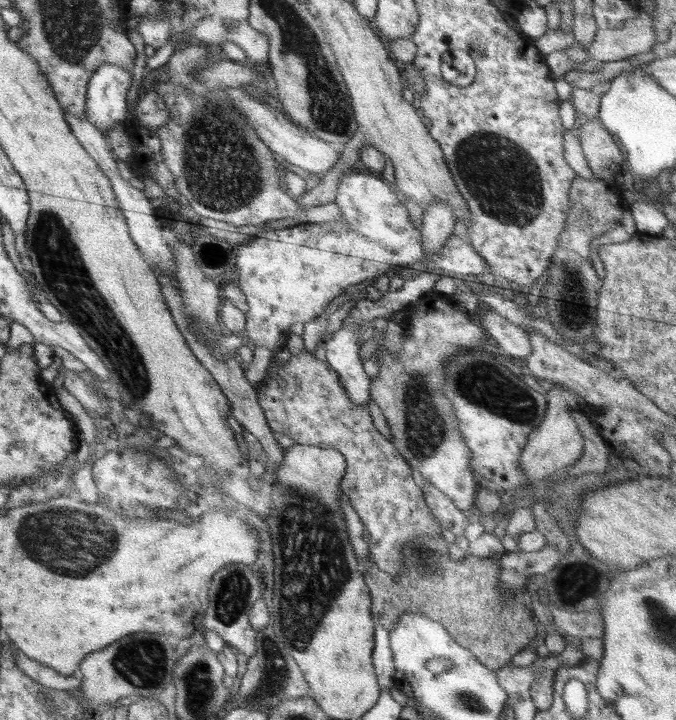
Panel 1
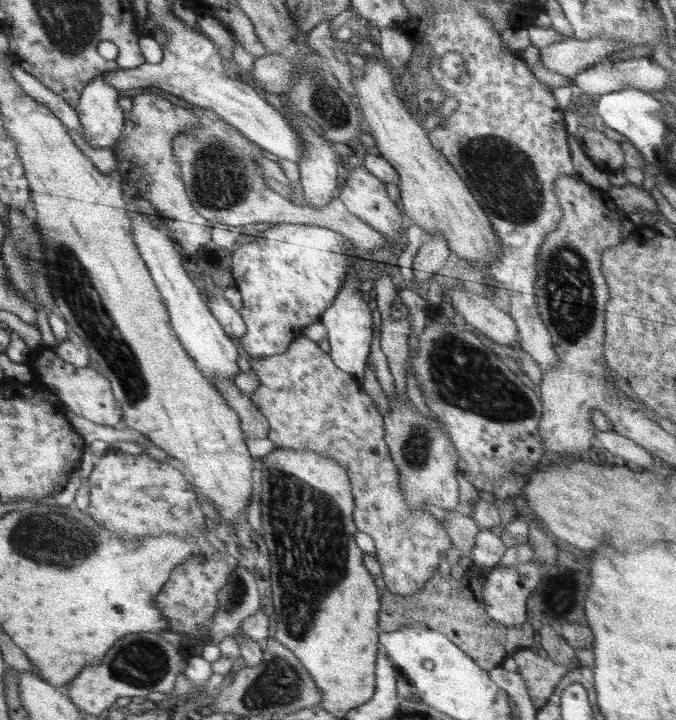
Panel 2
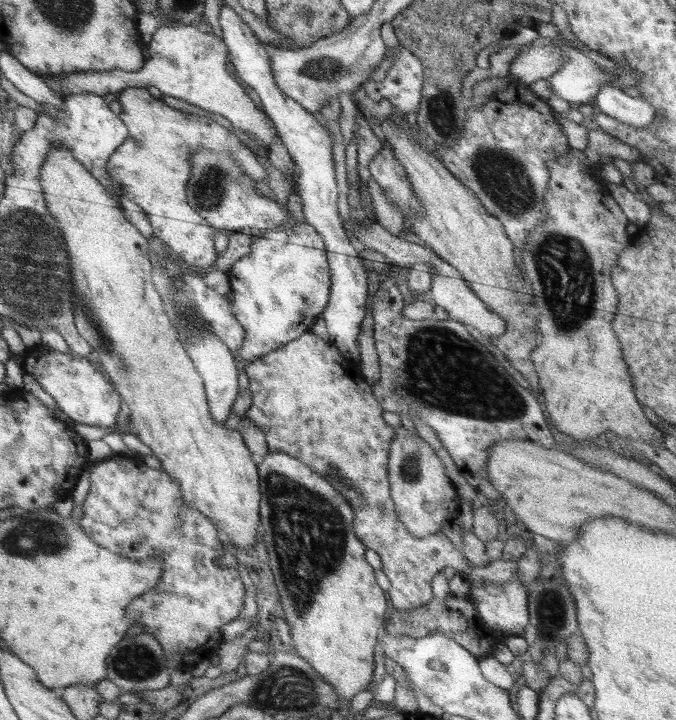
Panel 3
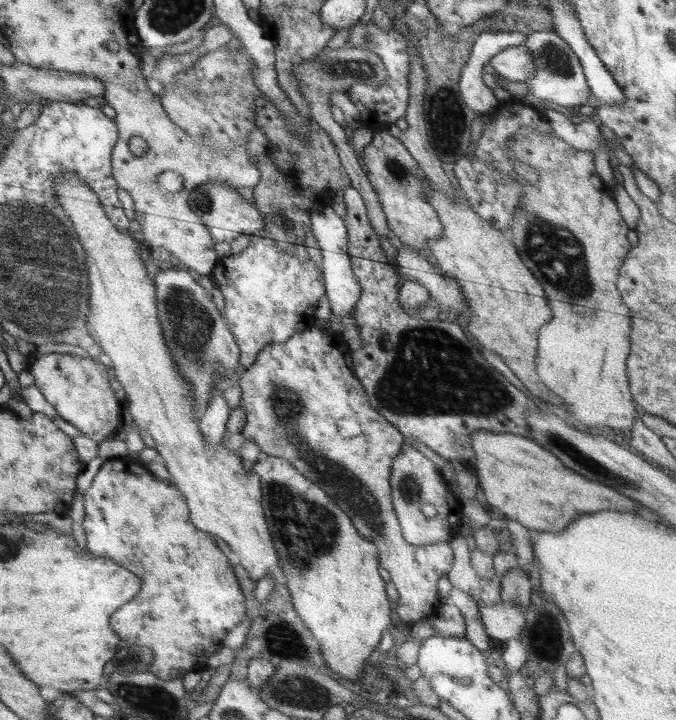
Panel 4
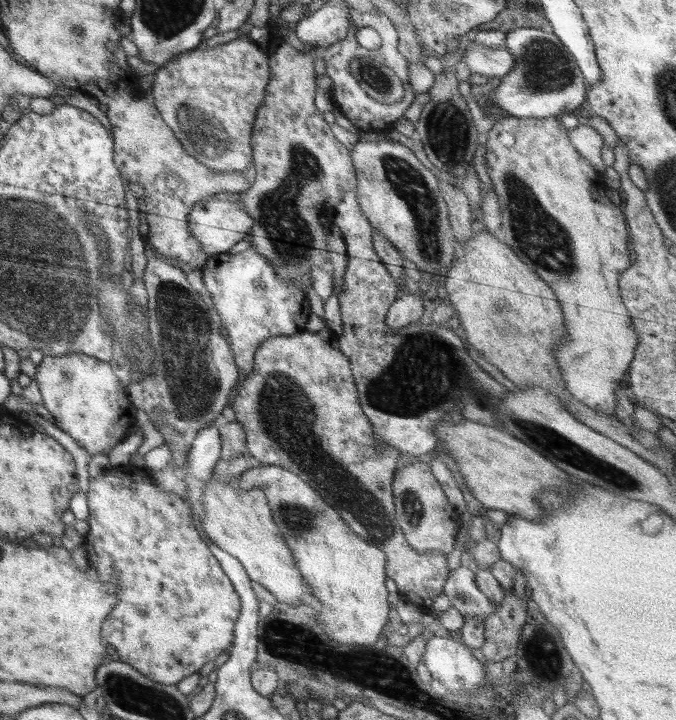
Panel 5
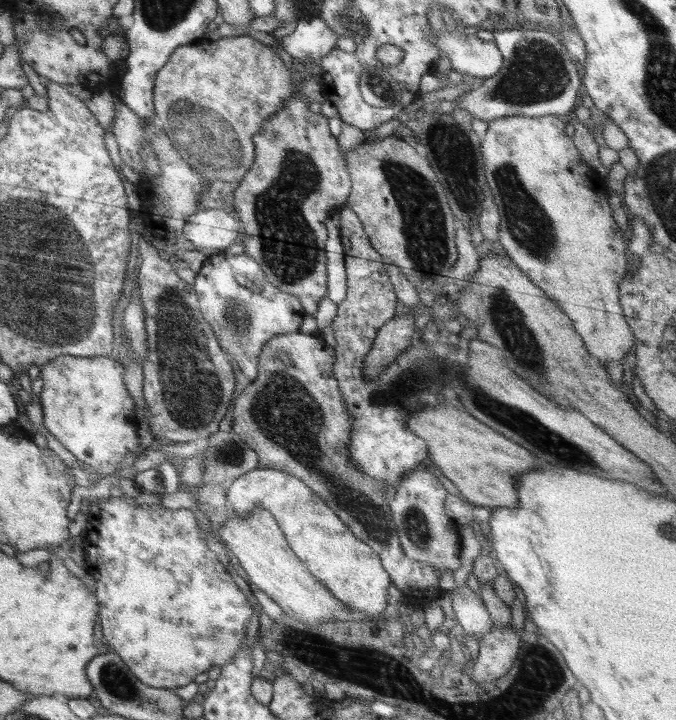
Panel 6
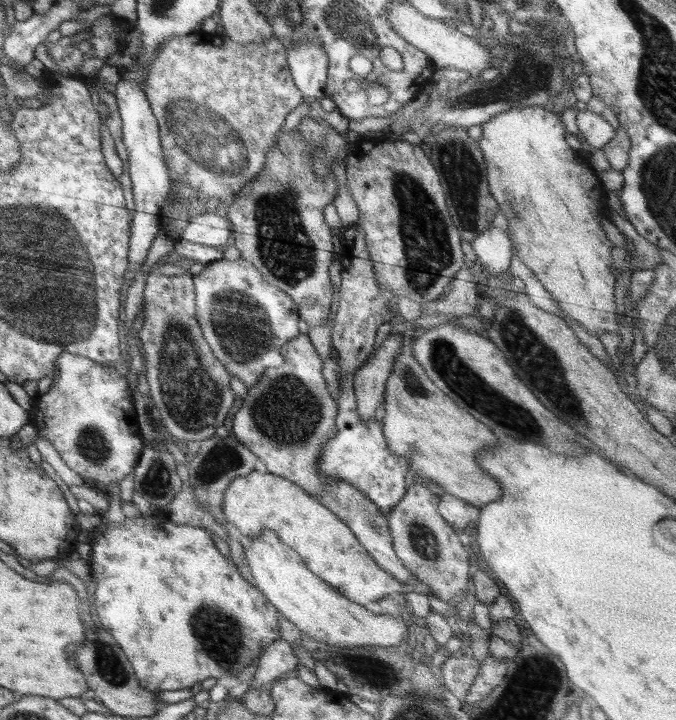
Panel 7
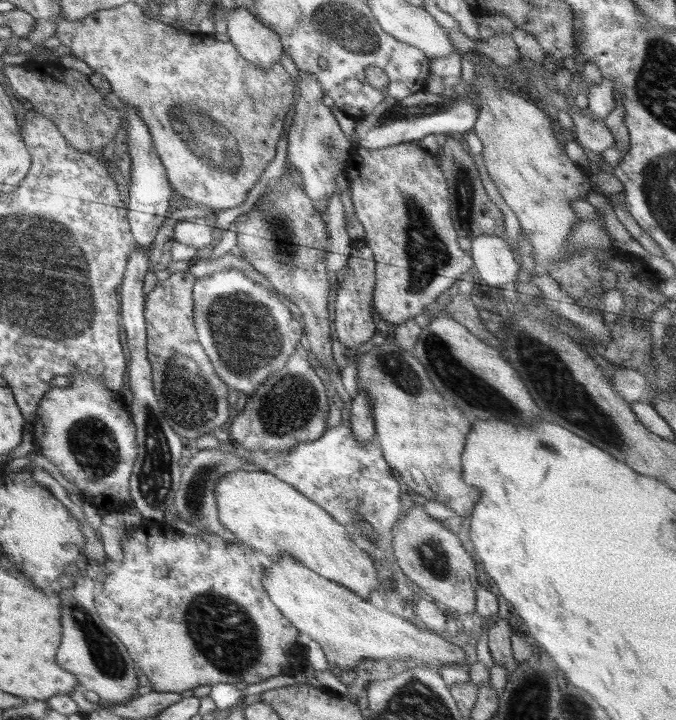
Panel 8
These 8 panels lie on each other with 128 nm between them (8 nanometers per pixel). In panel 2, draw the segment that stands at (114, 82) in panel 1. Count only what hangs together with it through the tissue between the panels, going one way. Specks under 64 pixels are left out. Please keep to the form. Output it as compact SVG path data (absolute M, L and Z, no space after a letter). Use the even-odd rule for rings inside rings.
M101 75L92 79L73 106L78 113L83 138L93 149L111 148L124 128L124 110L118 105L120 91L105 83Z

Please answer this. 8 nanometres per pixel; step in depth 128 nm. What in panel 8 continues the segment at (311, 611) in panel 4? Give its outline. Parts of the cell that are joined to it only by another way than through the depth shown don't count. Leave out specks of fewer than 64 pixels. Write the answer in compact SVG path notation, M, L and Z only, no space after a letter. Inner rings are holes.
M244 469L240 472L230 472L218 482L214 496L219 523L234 533L241 544L263 552L270 560L277 560L280 554L286 552L316 574L341 583L363 599L368 599L372 590L379 585L372 561L365 551L365 545L354 539L347 528L338 524L321 506L276 476L265 471L252 472Z

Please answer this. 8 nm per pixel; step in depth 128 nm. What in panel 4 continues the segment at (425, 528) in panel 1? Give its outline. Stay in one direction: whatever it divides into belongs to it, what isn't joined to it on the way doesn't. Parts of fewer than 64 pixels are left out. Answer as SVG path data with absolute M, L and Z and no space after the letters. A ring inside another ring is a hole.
M315 326L294 334L286 342L268 344L238 382L242 389L239 406L246 413L242 433L258 445L263 457L272 456L290 461L302 476L320 487L342 512L347 513L360 536L378 547L379 566L389 572L399 594L396 612L402 622L413 623L431 617L436 612L439 605L437 582L453 565L454 546L448 541L416 546L406 542L403 537L393 507L389 481L392 463L405 438L395 426L386 422L368 405L364 387L348 368L349 352L341 334L331 327Z

